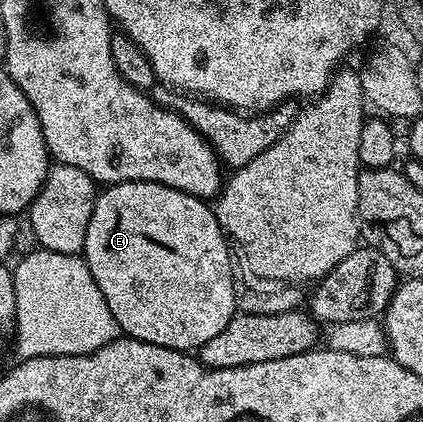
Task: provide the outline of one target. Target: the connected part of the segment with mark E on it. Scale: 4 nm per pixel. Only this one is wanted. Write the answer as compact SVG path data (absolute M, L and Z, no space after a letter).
M127 181L109 185L97 196L82 256L121 334L167 349L198 351L238 312L231 252L229 238L207 200L153 181Z

